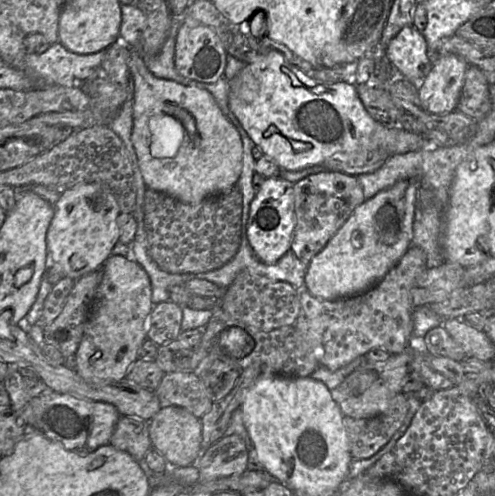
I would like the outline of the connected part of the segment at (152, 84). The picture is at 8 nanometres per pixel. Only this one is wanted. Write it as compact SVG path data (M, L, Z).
M136 49L129 50L128 68L133 83L131 142L146 187L188 205L228 193L241 173L242 143L213 96L195 86L155 77Z

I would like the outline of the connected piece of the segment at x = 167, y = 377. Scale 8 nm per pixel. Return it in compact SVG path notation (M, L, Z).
M192 371L164 373L155 389L161 407L179 406L201 418L212 405L202 380Z

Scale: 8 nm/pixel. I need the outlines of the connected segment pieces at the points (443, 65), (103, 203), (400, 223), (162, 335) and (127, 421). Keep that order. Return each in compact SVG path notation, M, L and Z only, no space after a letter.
M455 54L440 55L433 60L431 69L418 85L423 108L441 115L457 110L468 64Z
M103 183L77 184L65 190L54 205L54 214L46 232L46 271L58 264L64 277L77 280L101 268L119 241L117 201Z
M404 179L358 205L327 244L310 260L305 287L313 295L335 300L375 285L412 245L418 181Z
M168 300L152 307L146 337L160 346L178 338L181 332L182 310Z
M120 416L109 444L129 453L136 461L143 460L152 445L149 436L149 421L134 416Z

